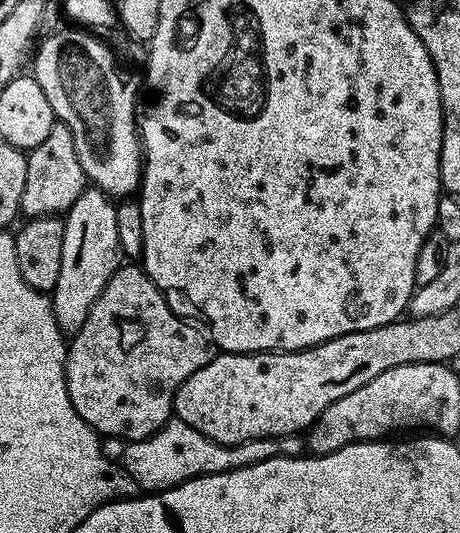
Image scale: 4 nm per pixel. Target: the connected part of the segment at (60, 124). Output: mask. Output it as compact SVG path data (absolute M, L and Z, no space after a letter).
M55 120L52 131L48 131L48 139L29 150L26 158L26 178L24 179L24 195L22 196L23 214L27 218L49 217L65 214L67 209L80 199L82 190L87 188L86 172L80 167L80 159L76 155L76 143L72 139L72 131L63 121Z

